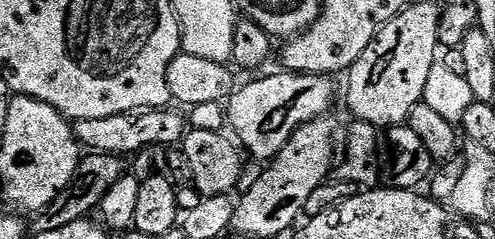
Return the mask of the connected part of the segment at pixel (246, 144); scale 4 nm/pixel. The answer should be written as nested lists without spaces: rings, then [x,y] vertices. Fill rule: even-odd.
[[[279,73],[268,75],[265,79],[256,79],[239,88],[232,98],[227,100],[228,119],[236,130],[235,138],[245,152],[249,151],[251,158],[256,161],[271,161],[276,154],[290,141],[290,137],[299,127],[313,123],[315,119],[327,116],[328,106],[332,103],[333,80],[326,75],[298,75],[295,73]]]

